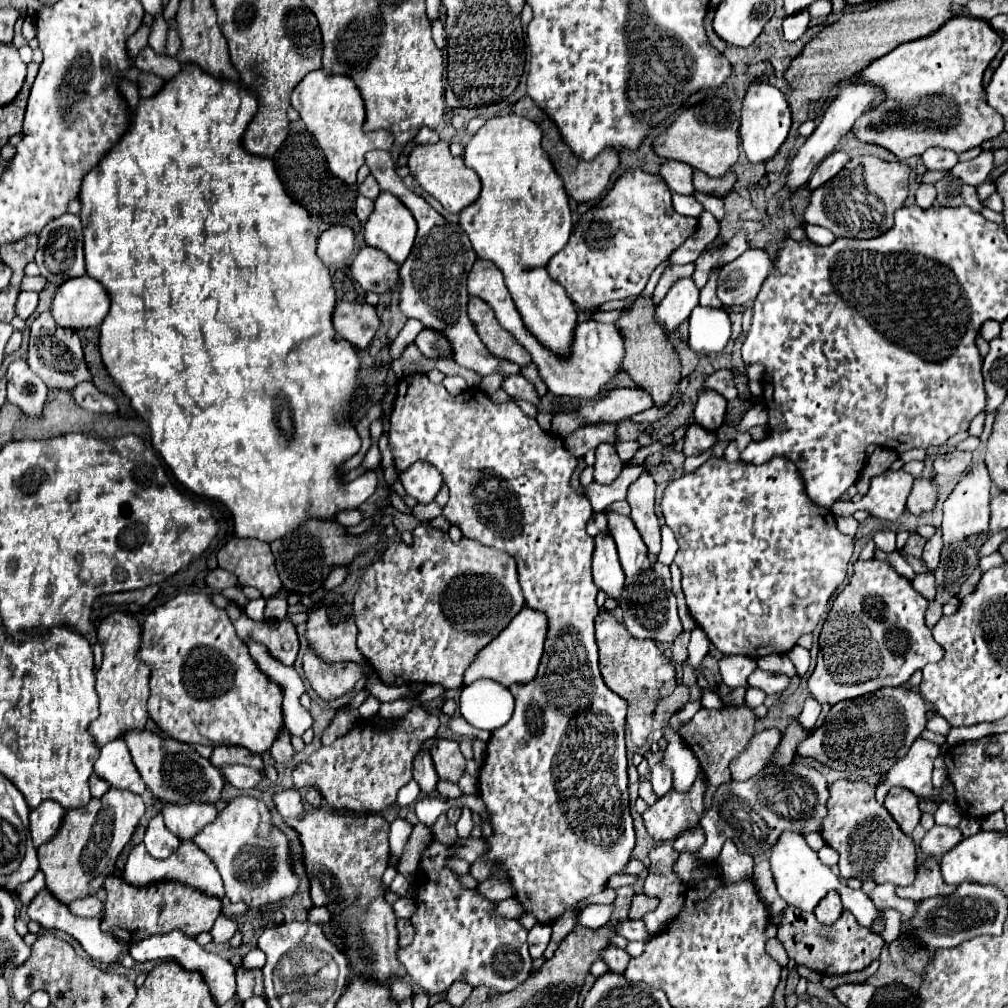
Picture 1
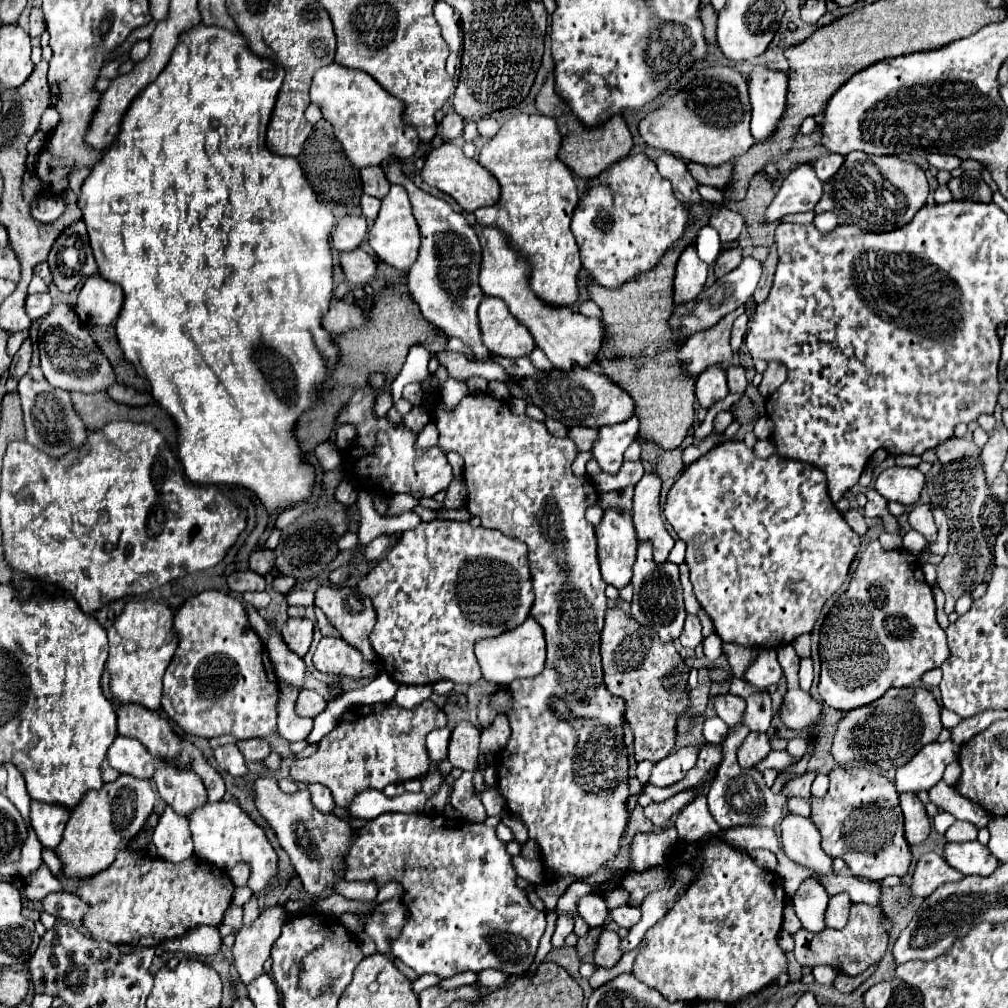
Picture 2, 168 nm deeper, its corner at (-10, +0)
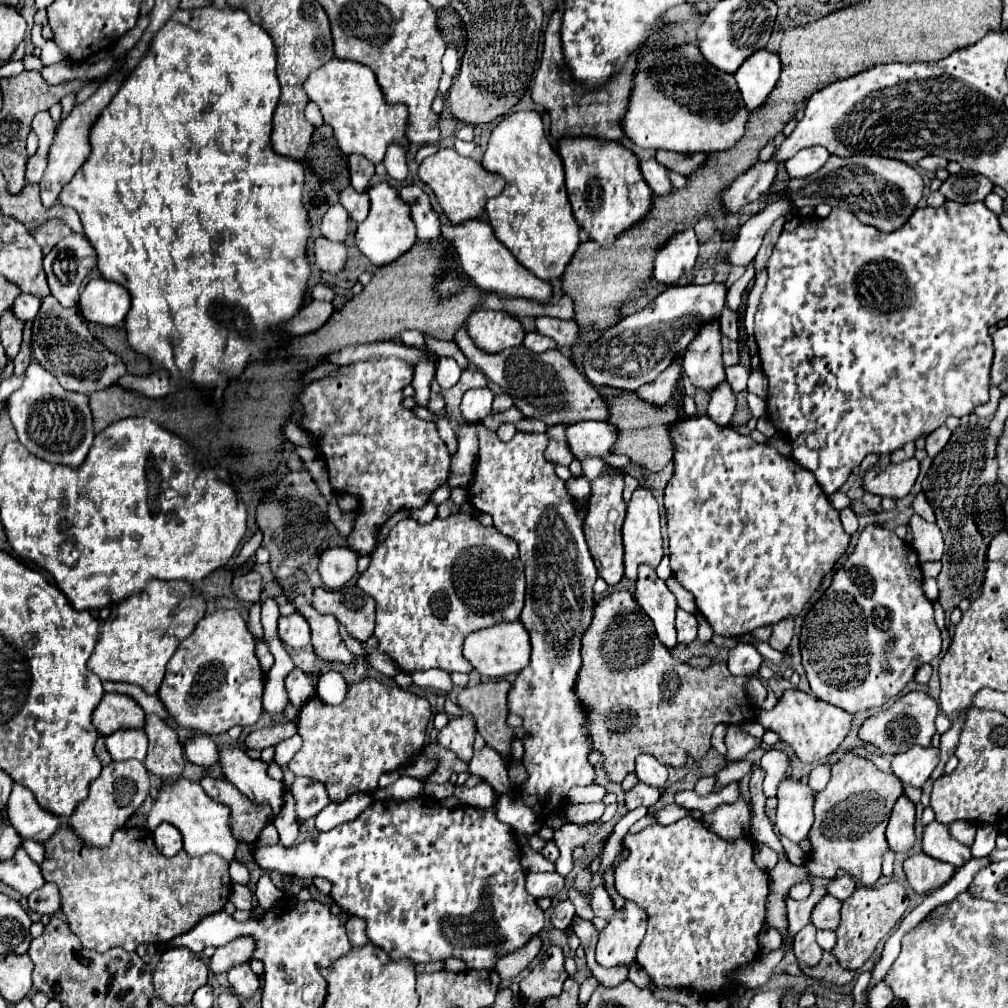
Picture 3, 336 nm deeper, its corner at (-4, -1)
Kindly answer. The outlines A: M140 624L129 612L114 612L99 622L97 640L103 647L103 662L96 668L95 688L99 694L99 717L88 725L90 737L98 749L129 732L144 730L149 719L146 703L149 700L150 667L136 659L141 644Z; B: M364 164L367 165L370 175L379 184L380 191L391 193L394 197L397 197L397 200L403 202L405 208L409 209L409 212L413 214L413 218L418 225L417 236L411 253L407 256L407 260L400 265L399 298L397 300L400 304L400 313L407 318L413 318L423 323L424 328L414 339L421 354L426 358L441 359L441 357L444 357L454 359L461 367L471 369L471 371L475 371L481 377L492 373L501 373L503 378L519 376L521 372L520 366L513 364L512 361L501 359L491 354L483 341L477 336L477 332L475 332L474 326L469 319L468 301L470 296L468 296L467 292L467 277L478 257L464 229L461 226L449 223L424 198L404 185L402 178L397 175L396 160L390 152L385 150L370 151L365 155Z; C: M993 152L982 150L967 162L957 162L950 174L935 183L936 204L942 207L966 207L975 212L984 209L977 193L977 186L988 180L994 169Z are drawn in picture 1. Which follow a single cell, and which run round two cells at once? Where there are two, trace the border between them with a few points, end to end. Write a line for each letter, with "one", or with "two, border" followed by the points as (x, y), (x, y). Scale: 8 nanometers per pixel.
A: one
B: two, border (424, 327), (439, 329), (449, 339), (453, 349), (453, 358)
C: two, border (950, 174), (963, 181), (976, 187)

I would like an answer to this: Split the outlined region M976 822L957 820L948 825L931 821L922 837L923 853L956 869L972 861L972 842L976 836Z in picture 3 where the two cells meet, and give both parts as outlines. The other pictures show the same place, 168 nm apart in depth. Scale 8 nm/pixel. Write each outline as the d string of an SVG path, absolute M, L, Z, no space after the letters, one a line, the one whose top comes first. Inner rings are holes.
M957 820L948 824L948 830L955 840L964 846L971 847L976 836L976 822Z
M931 821L925 826L922 847L923 853L928 854L930 858L948 862L956 869L962 868L974 857L970 847L960 844L950 835L948 825L936 821Z

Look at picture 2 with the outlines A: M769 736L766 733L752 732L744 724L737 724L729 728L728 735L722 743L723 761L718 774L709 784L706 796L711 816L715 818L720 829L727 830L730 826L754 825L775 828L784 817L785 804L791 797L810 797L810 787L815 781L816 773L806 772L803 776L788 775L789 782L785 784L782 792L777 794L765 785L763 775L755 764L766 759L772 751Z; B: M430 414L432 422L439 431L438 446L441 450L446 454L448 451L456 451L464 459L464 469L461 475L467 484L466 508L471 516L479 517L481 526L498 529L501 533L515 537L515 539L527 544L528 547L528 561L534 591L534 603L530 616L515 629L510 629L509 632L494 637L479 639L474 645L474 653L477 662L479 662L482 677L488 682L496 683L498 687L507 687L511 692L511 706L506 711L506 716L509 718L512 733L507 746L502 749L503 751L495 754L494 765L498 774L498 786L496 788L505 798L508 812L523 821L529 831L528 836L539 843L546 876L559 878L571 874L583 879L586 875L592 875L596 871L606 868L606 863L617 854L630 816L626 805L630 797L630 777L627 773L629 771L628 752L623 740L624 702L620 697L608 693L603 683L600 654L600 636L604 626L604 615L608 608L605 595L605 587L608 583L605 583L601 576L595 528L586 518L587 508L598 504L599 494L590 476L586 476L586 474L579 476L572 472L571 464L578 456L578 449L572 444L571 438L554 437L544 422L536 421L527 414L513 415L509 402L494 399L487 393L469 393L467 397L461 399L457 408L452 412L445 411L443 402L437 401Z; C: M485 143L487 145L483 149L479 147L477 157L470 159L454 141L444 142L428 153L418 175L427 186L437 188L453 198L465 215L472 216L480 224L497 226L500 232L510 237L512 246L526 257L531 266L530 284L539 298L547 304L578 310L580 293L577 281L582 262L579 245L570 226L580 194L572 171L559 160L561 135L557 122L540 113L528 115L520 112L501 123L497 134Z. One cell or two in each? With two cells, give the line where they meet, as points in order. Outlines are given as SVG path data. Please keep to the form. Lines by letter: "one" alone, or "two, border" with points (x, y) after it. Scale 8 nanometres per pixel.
A: two, border (752, 732), (736, 748), (735, 757), (740, 765), (754, 768)
B: two, border (529, 616), (543, 631), (545, 642), (544, 665), (536, 675), (515, 678), (506, 686)
C: two, border (477, 157), (476, 159), (498, 182), (500, 194), (493, 204), (480, 206), (472, 216)

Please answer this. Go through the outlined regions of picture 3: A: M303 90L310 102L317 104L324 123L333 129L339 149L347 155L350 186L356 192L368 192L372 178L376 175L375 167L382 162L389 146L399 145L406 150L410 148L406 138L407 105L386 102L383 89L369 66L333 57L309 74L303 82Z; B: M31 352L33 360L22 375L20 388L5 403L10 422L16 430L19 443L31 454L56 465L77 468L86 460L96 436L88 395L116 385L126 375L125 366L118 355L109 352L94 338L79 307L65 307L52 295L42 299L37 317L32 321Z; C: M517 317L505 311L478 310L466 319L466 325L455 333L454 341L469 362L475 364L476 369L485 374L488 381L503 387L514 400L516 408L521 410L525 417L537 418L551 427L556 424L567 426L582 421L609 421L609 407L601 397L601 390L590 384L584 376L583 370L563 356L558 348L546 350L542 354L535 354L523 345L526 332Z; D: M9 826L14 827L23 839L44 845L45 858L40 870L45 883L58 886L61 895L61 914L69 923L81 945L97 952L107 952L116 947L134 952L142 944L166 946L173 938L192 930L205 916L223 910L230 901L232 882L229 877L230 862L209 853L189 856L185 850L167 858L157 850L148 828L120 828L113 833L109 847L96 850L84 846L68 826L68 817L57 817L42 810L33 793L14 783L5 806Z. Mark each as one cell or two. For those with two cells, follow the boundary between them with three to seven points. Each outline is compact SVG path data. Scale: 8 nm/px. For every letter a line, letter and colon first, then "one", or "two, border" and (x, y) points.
A: two, border (347, 156), (357, 153), (376, 164)
B: two, border (33, 360), (42, 365), (64, 389), (82, 392), (87, 395)
C: two, border (465, 326), (469, 337), (482, 350), (494, 353), (508, 347), (522, 345)
D: two, border (60, 817), (59, 828), (44, 845)

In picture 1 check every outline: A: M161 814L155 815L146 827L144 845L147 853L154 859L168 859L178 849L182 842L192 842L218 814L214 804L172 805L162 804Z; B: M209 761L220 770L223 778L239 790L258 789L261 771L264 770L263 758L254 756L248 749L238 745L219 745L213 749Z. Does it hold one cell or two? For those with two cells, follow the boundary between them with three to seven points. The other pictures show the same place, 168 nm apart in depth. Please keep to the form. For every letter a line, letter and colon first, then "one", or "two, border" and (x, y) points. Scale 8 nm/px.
A: two, border (161, 813), (164, 824), (181, 842)
B: two, border (220, 770), (228, 764), (245, 764), (260, 772)

